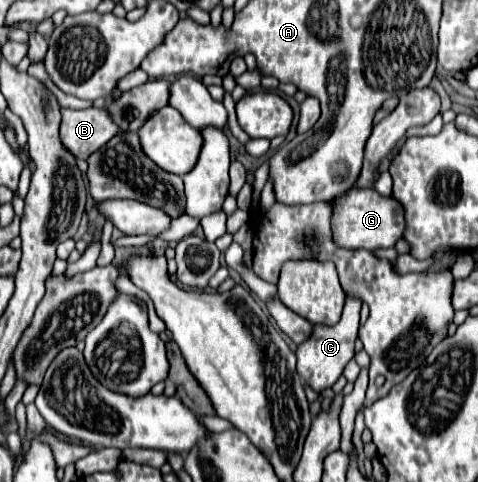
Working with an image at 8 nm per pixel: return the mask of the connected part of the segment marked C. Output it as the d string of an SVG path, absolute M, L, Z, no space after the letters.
M347 297L341 321L333 327L325 327L325 325L315 327L313 335L297 347L297 373L301 375L305 385L309 385L315 393L329 389L341 377L345 365L353 359L355 339L359 329L359 309L361 309L361 301Z

